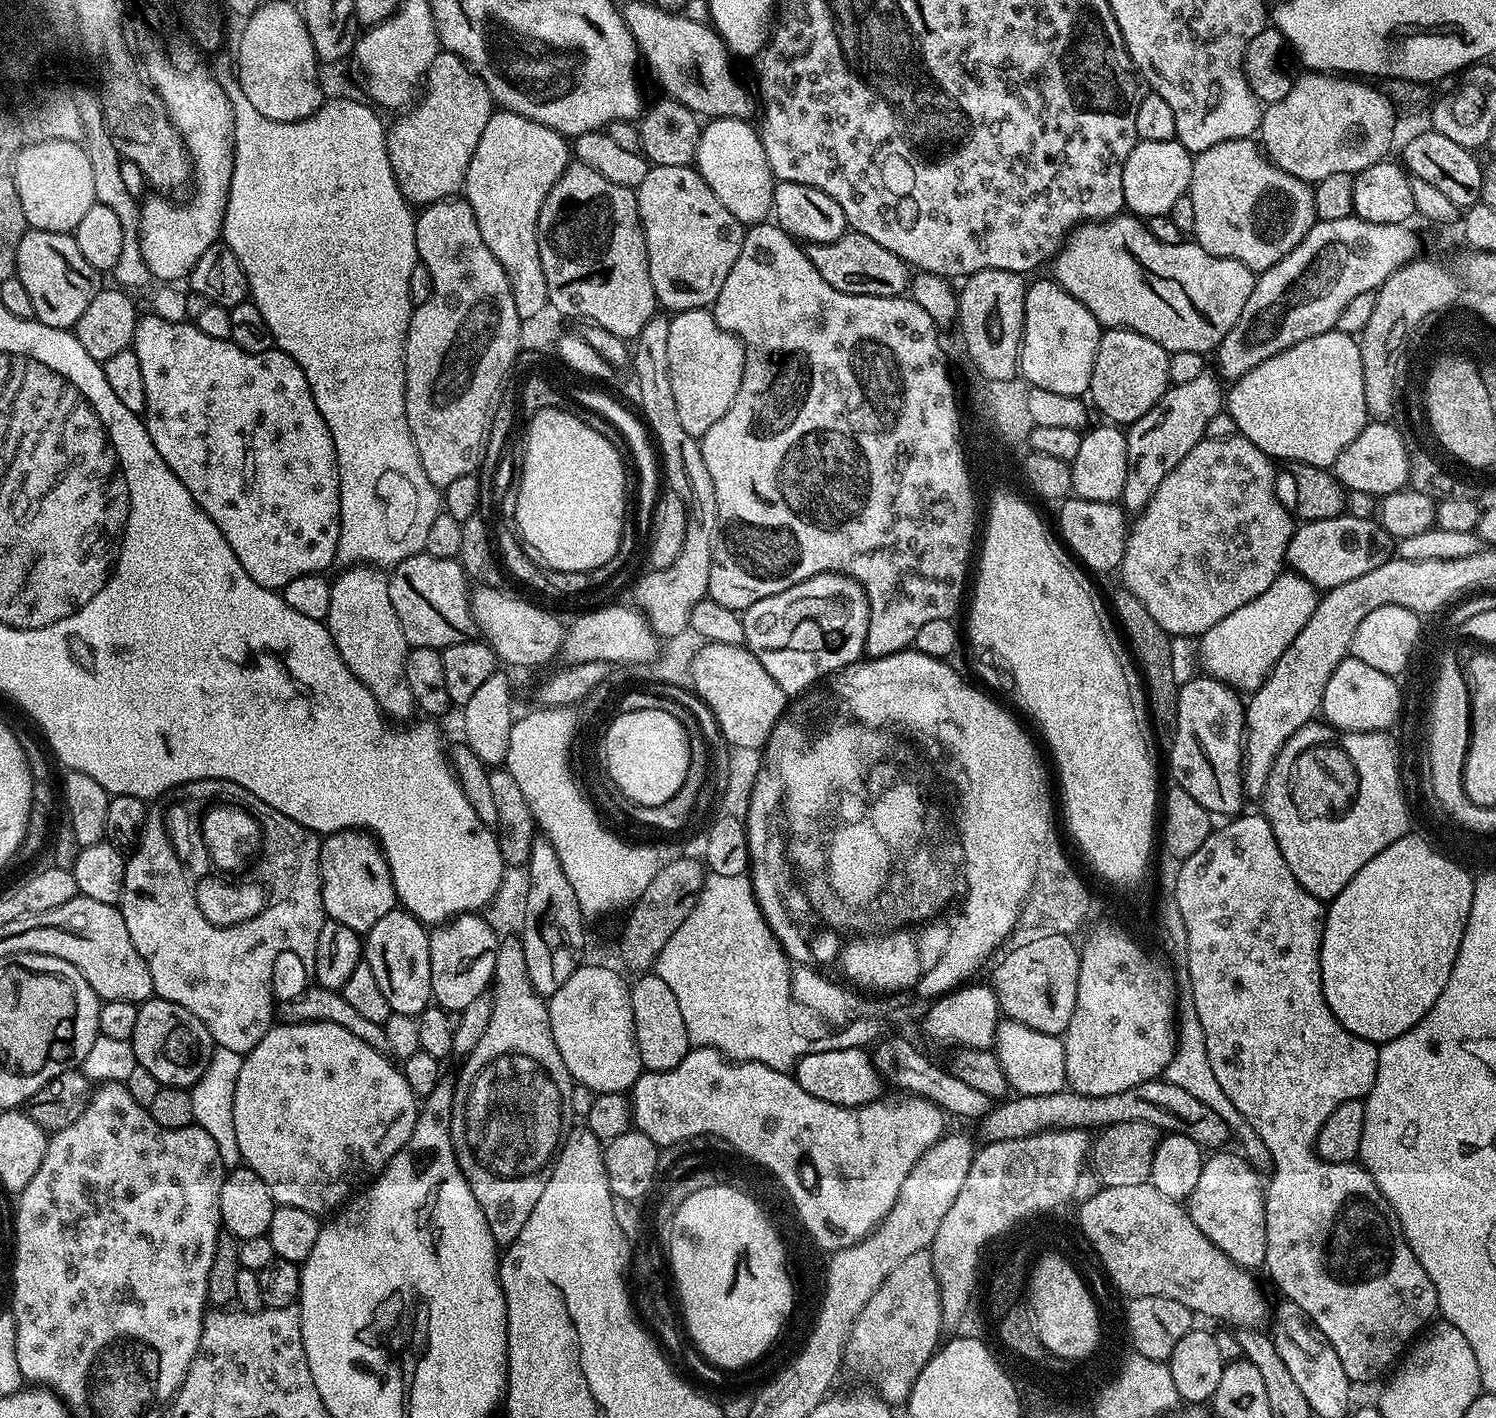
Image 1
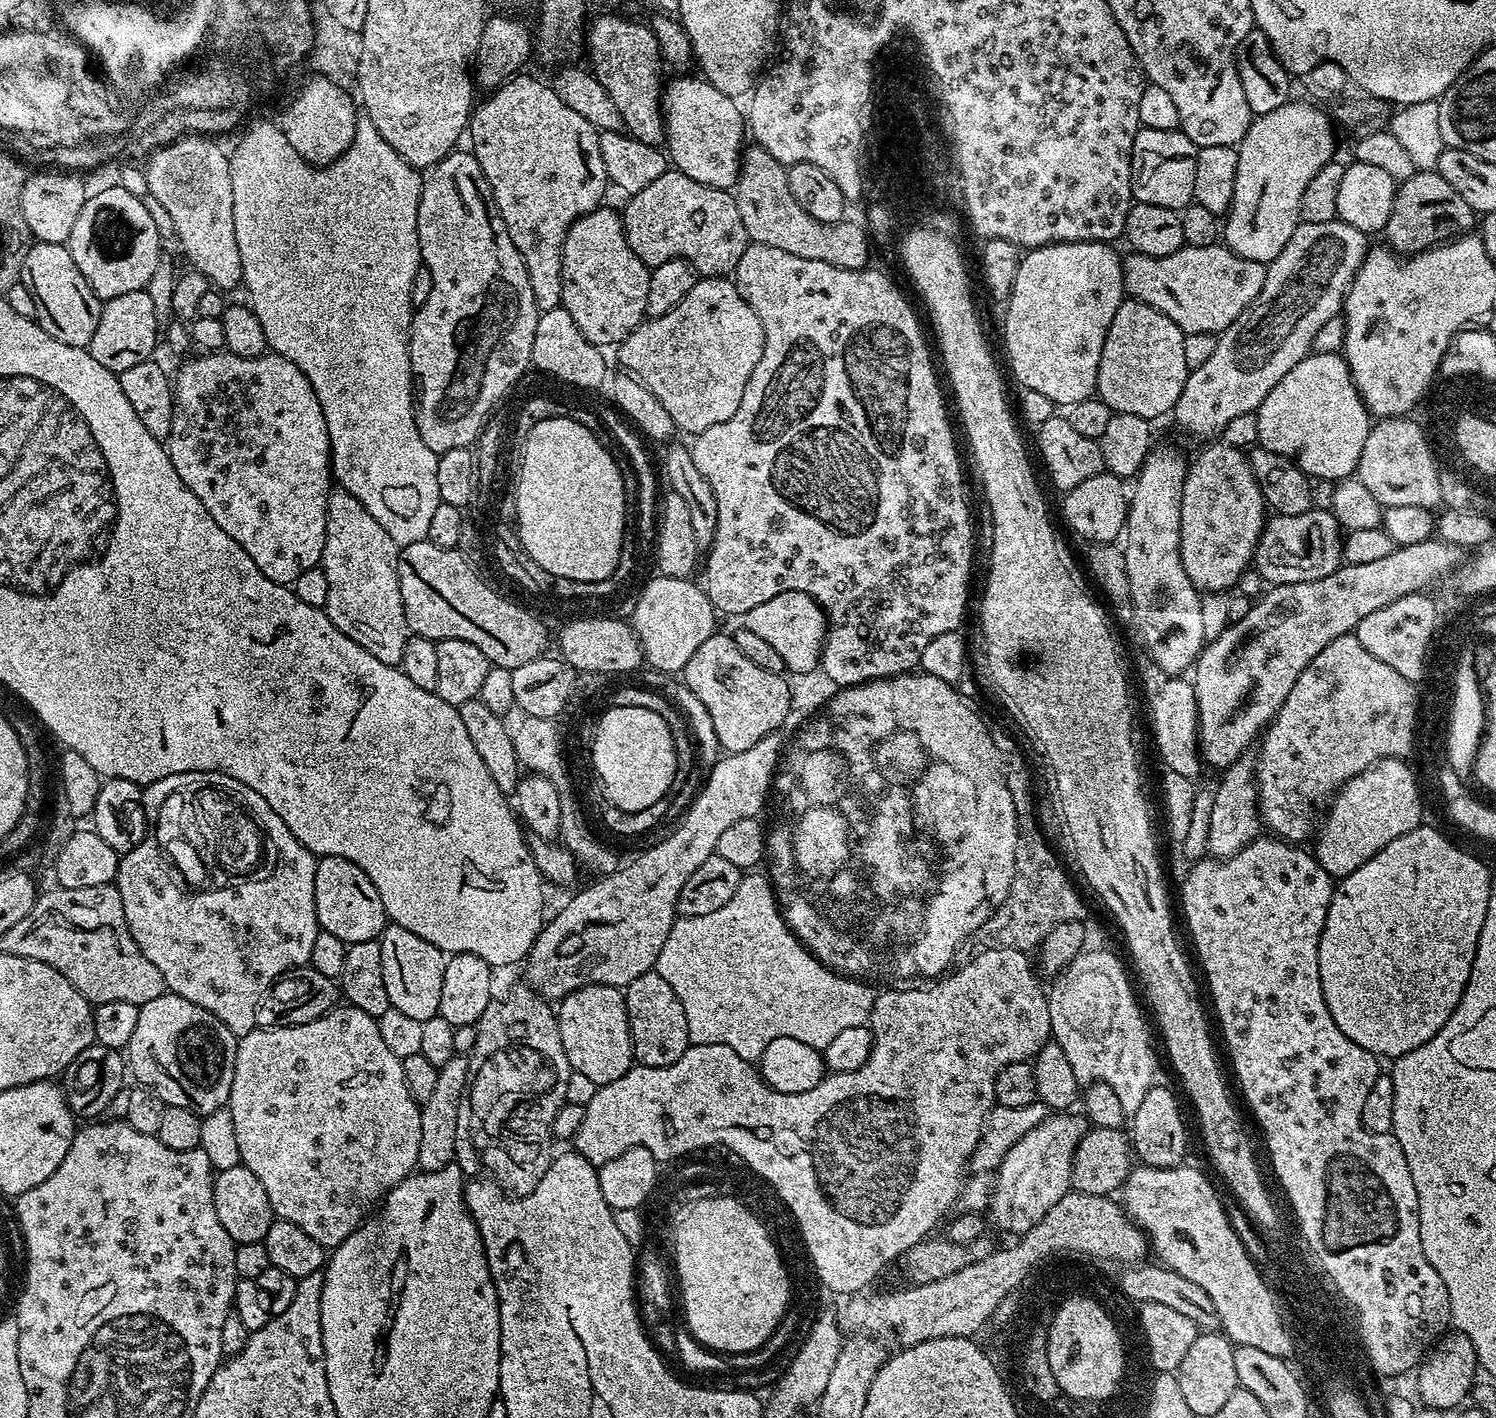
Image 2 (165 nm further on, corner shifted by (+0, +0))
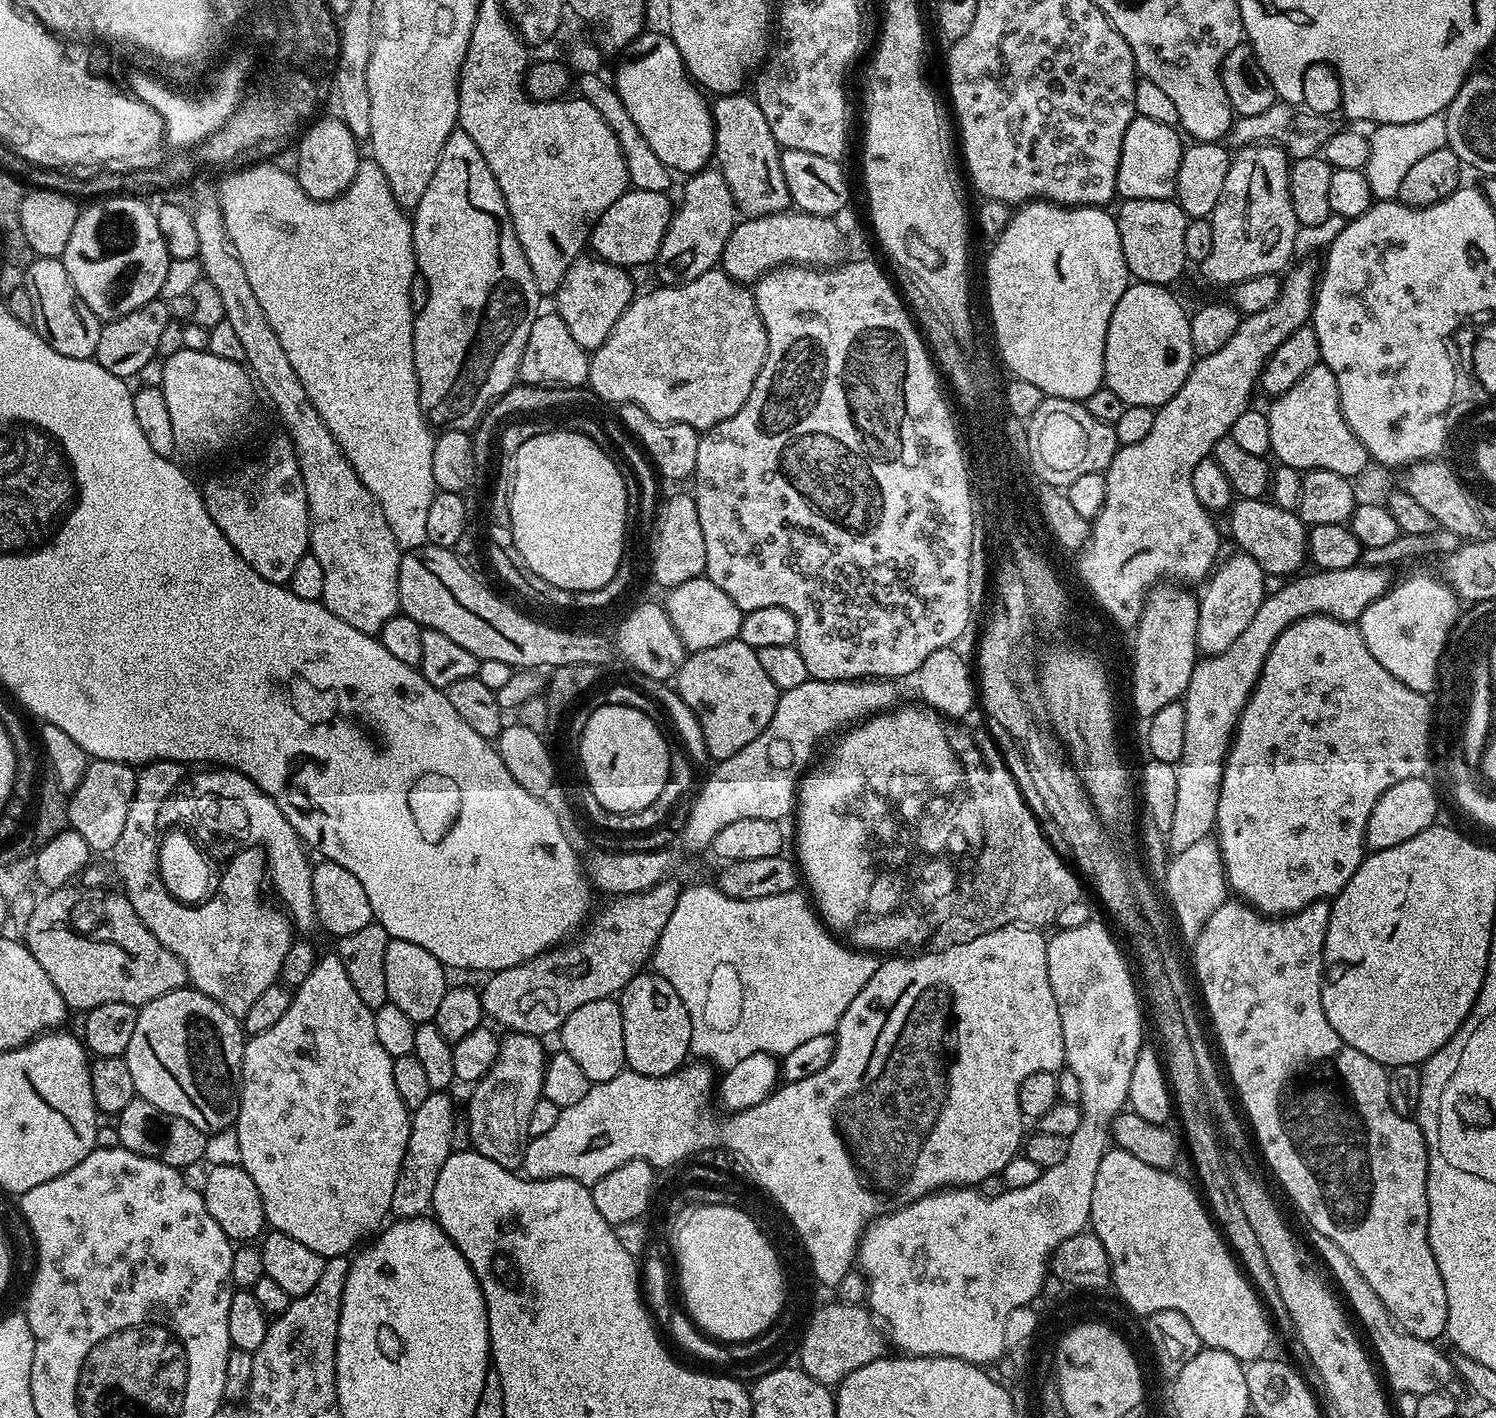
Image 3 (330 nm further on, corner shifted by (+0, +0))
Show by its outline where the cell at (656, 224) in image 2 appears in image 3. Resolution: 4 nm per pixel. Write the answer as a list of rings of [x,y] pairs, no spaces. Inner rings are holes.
[[[632,188],[598,218],[592,228],[590,248],[600,259],[618,264],[625,270],[633,270],[639,264],[651,265],[660,253],[666,230],[672,221],[674,204],[668,201],[668,192],[655,192],[654,190],[638,190]]]

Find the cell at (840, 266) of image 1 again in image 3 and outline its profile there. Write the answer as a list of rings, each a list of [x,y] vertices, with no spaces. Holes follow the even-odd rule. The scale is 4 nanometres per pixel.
[[[743,91],[729,92],[711,101],[712,122],[716,125],[715,163],[726,178],[737,209],[745,217],[789,211],[792,198],[786,186],[786,174],[782,174],[781,146],[774,134],[770,134],[766,114],[762,114],[751,95],[744,95]]]

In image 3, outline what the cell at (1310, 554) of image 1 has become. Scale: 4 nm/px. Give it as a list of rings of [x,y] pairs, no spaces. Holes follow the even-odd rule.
[[[1237,499],[1230,514],[1230,530],[1243,553],[1252,556],[1267,575],[1295,575],[1308,558],[1308,528],[1296,512],[1286,511],[1265,499]]]

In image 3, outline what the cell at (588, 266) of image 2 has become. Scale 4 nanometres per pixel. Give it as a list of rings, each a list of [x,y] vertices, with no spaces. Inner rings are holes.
[[[582,254],[566,270],[566,278],[558,286],[554,294],[554,310],[566,322],[570,334],[578,346],[585,350],[595,350],[610,338],[610,330],[614,330],[614,322],[622,318],[634,299],[632,280],[627,271],[618,264],[611,264],[595,254]]]

